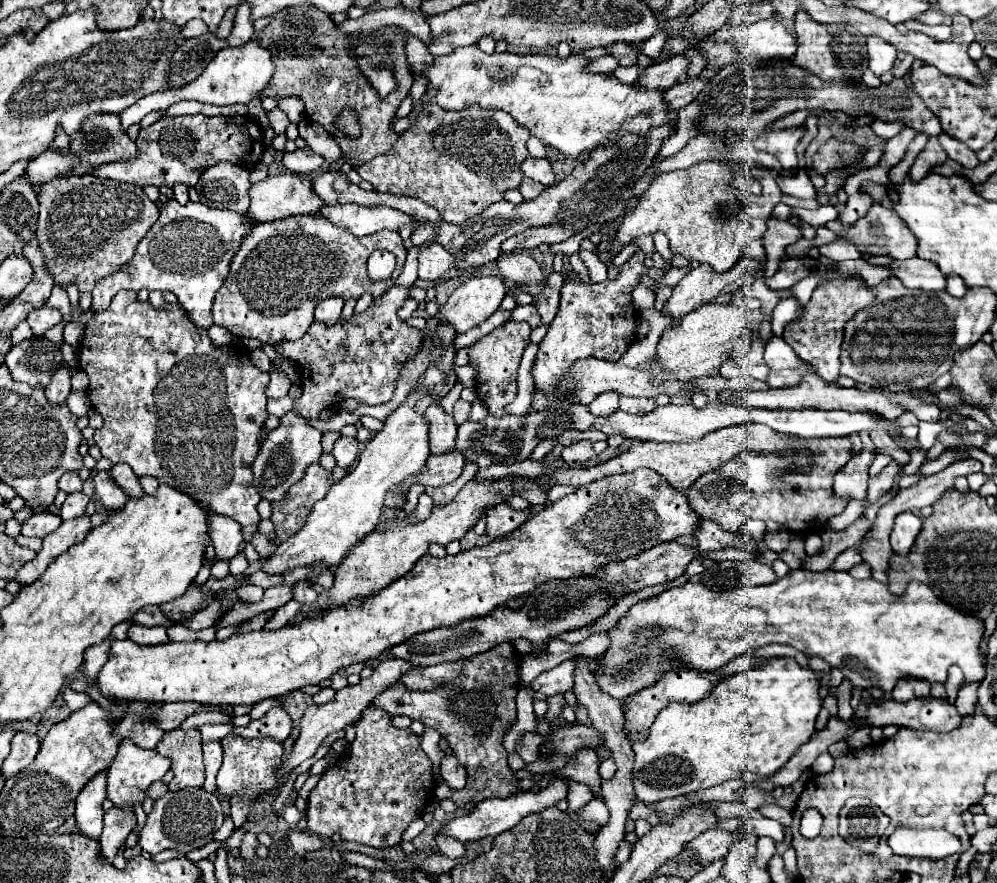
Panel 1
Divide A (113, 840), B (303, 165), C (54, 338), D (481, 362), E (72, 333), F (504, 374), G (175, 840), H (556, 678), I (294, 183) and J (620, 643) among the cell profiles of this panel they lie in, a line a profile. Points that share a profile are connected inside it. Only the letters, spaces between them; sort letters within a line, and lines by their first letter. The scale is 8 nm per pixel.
A
B
C
D F
E
G
H
I
J

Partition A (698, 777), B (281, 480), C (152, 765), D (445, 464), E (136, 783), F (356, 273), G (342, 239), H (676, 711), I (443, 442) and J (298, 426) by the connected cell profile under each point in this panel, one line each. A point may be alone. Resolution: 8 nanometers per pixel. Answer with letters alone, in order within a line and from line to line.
A H
B J
C E
D
F G
I

